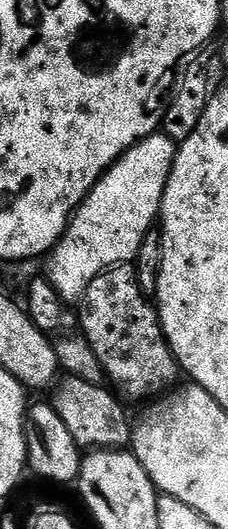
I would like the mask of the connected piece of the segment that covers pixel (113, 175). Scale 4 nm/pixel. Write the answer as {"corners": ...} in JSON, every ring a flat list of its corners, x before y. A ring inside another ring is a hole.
{"corners":[[160,130,145,140,139,140,108,167,103,178,93,186,79,208,73,211,64,237,47,257,46,278,63,300,83,300,84,291,94,278,98,278,98,274,110,268,131,265,135,261,146,234,153,231,157,223,177,147,177,141]]}

